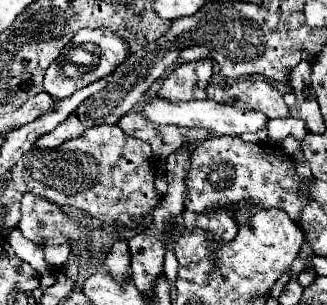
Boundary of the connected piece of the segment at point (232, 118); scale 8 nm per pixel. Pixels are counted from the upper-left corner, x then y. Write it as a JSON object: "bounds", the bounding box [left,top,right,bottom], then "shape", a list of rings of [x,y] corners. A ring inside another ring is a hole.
{"bounds":[141,99,267,135],"shape":[[[151,99],[145,101],[141,107],[141,113],[157,123],[157,125],[181,125],[181,127],[203,127],[213,135],[241,135],[241,133],[255,133],[265,129],[267,125],[267,117],[265,113],[259,111],[249,111],[249,109],[237,109],[237,107],[229,107],[229,105],[221,105],[221,103],[213,103],[209,99],[205,101],[185,101],[185,103],[171,103],[165,99]]]}

